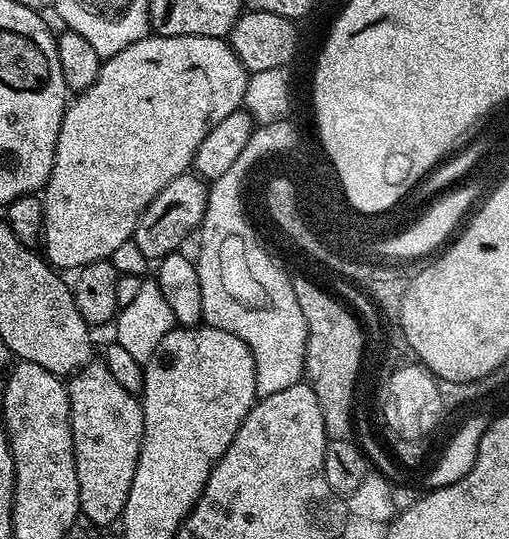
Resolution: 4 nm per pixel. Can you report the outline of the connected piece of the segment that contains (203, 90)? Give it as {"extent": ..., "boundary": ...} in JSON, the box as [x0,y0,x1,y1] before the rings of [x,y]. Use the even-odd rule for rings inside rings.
{"extent":[40,36,248,272],"boundary":[[[147,36],[136,40],[136,44],[128,44],[124,52],[116,52],[116,56],[105,59],[96,76],[96,80],[90,87],[81,91],[78,98],[69,103],[62,117],[60,124],[60,136],[56,140],[56,154],[54,156],[54,167],[47,180],[42,199],[42,215],[44,224],[42,225],[42,236],[40,239],[40,250],[47,262],[59,272],[77,272],[82,267],[93,262],[105,262],[113,259],[116,248],[120,244],[131,241],[134,237],[134,229],[148,204],[156,200],[156,196],[162,189],[170,183],[172,179],[181,174],[187,173],[194,165],[194,157],[204,140],[208,136],[210,129],[224,116],[228,116],[233,110],[239,109],[243,105],[246,97],[246,80],[248,71],[240,64],[240,60],[232,52],[229,41],[226,38],[213,38],[212,36],[168,36],[159,38],[157,36]]]}

